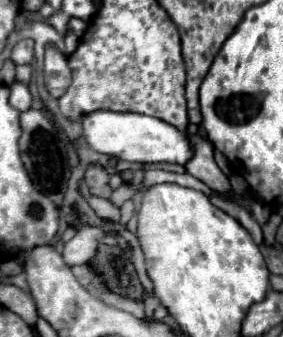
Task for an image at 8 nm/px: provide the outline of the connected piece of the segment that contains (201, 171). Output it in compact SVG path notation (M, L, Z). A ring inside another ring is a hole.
M194 135L190 139L190 143L192 143L192 149L194 149L194 157L192 157L192 161L186 163L188 173L194 175L196 179L200 179L202 183L206 183L218 195L232 193L232 185L230 185L228 177L214 163L212 143L206 141L206 139L202 139L202 137L198 137L198 135Z

